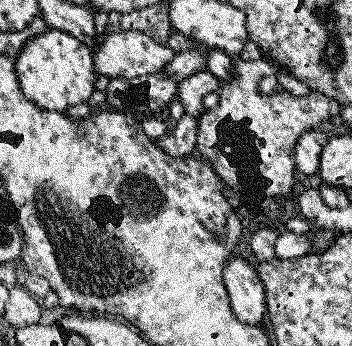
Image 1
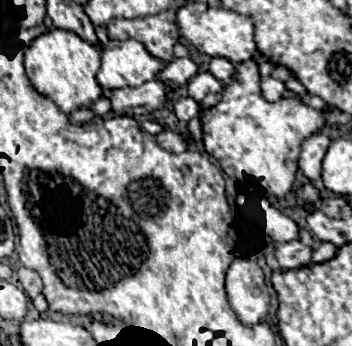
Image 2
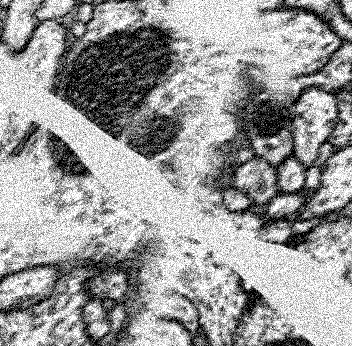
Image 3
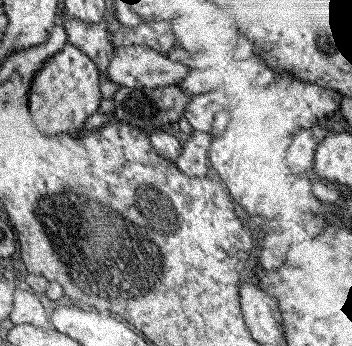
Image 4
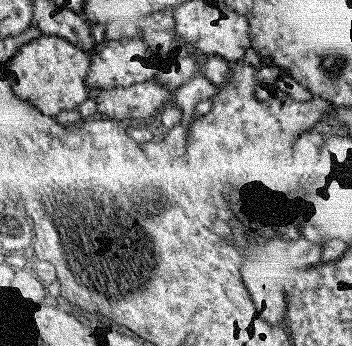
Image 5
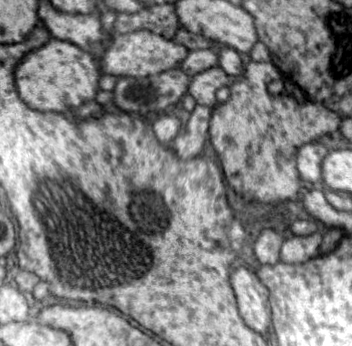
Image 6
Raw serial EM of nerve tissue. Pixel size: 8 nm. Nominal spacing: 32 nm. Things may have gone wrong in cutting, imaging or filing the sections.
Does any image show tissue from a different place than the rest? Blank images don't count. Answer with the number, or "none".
none

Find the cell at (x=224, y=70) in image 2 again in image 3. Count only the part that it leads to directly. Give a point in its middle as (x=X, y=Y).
(x=286, y=205)

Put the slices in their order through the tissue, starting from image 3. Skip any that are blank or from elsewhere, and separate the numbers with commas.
3, 4, 6, 1, 5, 2

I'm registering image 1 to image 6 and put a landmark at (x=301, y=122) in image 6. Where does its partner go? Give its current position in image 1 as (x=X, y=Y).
(x=301, y=112)

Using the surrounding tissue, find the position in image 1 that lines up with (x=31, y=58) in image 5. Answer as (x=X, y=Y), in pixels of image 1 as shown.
(x=35, y=51)

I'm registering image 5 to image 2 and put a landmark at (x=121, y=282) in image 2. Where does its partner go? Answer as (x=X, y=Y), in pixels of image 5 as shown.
(x=130, y=294)

